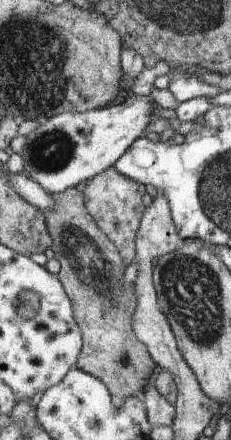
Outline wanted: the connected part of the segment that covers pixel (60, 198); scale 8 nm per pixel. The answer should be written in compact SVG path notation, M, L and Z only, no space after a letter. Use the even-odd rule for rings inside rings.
M72 187L61 193L54 193L52 196L55 207L44 213L49 234L53 237L52 249L55 252L55 258L61 264L59 279L71 296L75 319L83 332L83 349L78 366L102 379L108 385L115 405L121 407L131 396L142 396L147 389L147 382L159 370L158 364L149 353L149 348L140 340L133 327L133 314L137 310L135 284L124 286L120 283L122 272L127 264L121 257L118 247L89 213L83 187Z

